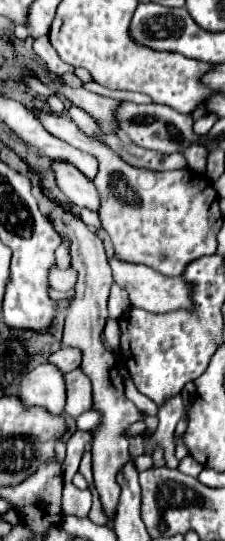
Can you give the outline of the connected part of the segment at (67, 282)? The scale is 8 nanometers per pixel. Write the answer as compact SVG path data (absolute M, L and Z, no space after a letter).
M53 269L48 275L49 284L58 291L67 291L74 287L77 281L77 272L75 271L59 271Z

